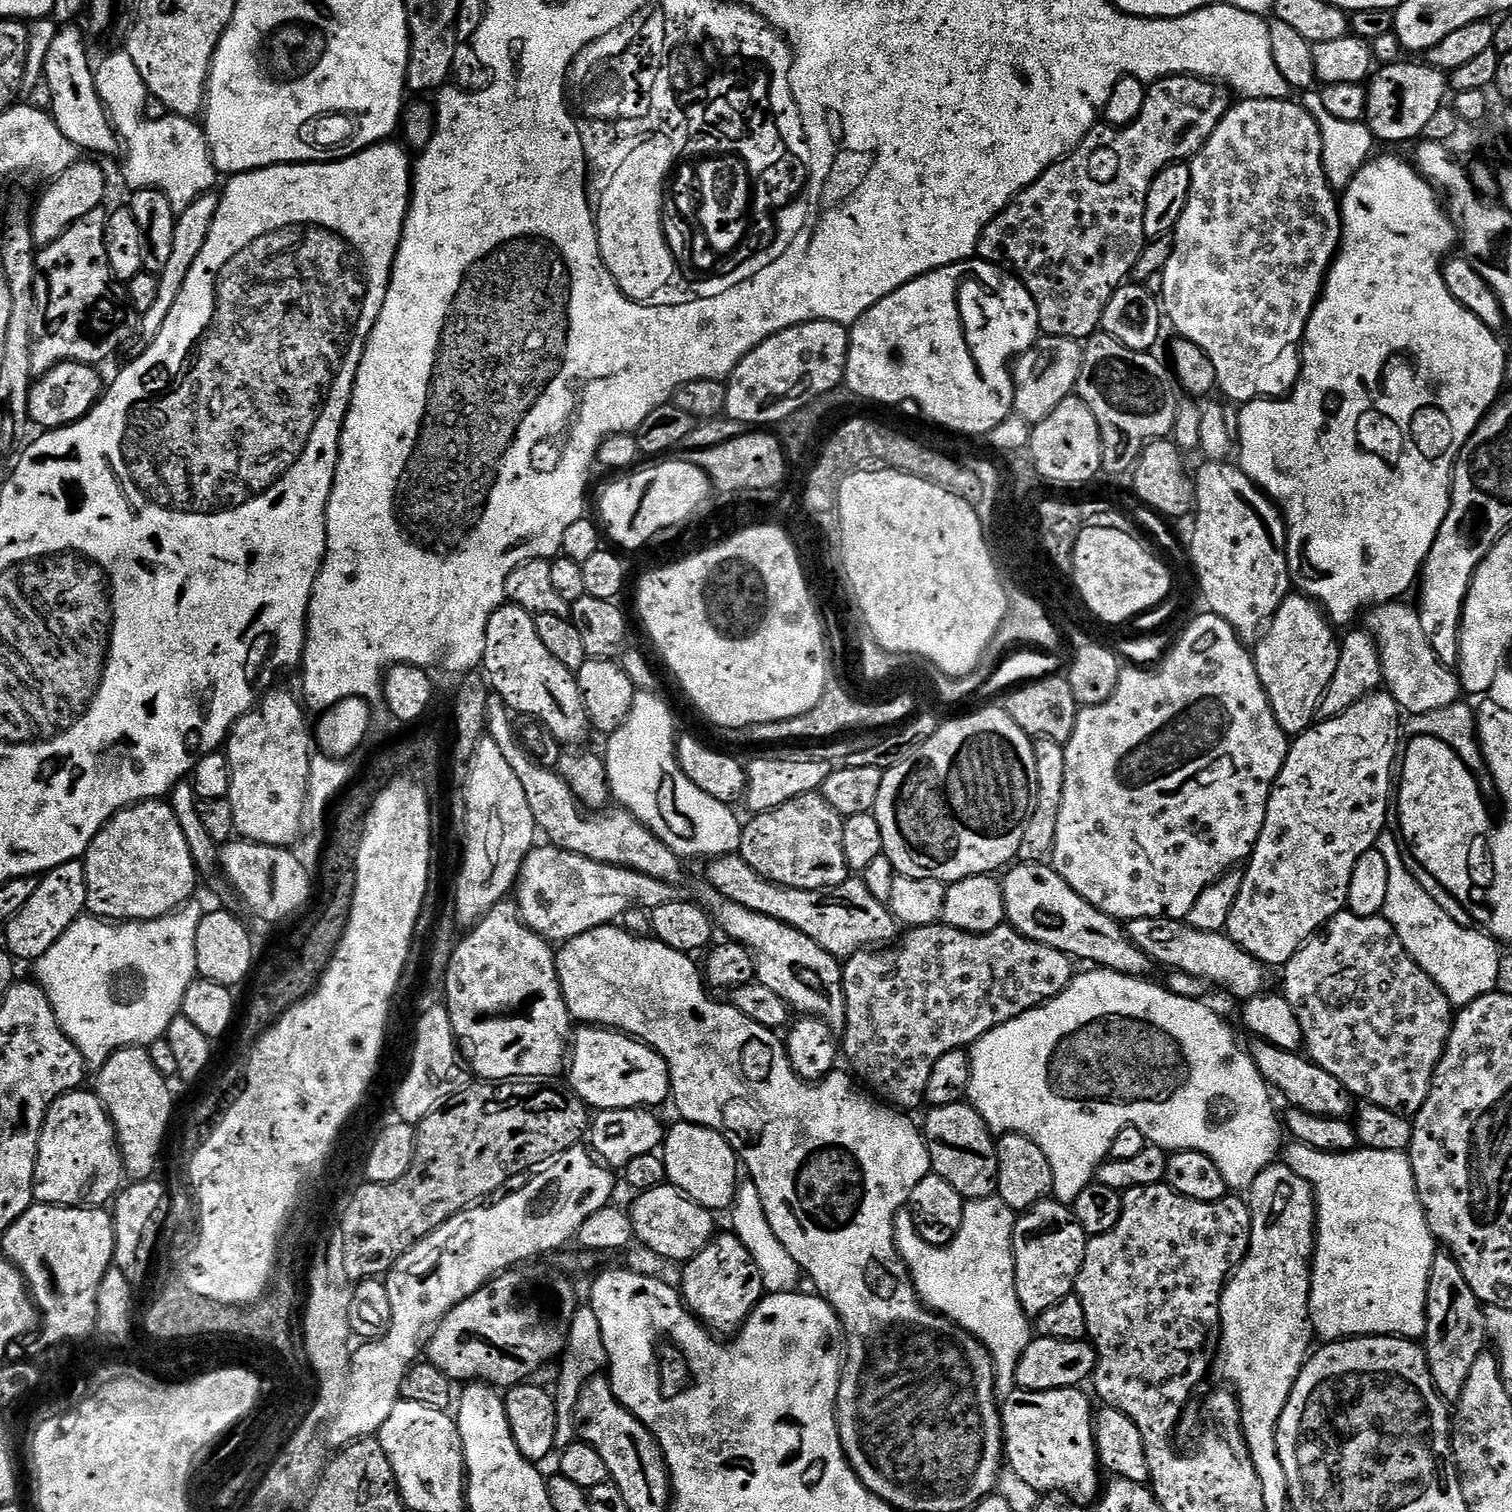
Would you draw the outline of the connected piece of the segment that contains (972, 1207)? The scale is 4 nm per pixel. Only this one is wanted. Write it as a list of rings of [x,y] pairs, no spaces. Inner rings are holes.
[[[993,1194],[987,1196],[985,1200],[969,1200],[964,1205],[964,1217],[962,1218],[961,1228],[958,1229],[953,1240],[942,1248],[942,1252],[939,1247],[927,1246],[920,1246],[920,1249],[912,1248],[909,1252],[906,1252],[908,1273],[912,1276],[917,1294],[920,1295],[921,1304],[923,1304],[925,1308],[930,1308],[932,1311],[940,1313],[940,1315],[947,1318],[947,1320],[952,1320],[959,1328],[965,1328],[965,1330],[971,1334],[975,1340],[980,1341],[980,1343],[984,1345],[985,1350],[992,1355],[992,1365],[994,1366],[994,1374],[996,1375],[996,1395],[1000,1398],[1017,1391],[1016,1371],[1018,1370],[1018,1358],[1022,1358],[1026,1346],[1034,1338],[1033,1321],[1022,1310],[1022,1302],[1018,1302],[1018,1290],[1016,1289],[1014,1254],[1012,1253],[1012,1235],[1014,1234],[1016,1218],[1017,1213],[1013,1212],[1010,1206],[1006,1206],[1006,1202],[1002,1202],[999,1195]],[[940,1254],[944,1254],[944,1260],[936,1260]]]

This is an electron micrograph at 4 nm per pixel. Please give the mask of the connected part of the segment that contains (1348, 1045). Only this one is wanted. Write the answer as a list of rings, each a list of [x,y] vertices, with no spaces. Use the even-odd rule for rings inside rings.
[[[1347,910],[1339,912],[1303,948],[1298,949],[1294,958],[1290,958],[1288,963],[1283,965],[1282,972],[1284,972],[1282,994],[1290,1002],[1294,1014],[1302,1026],[1303,1051],[1313,1064],[1322,1066],[1322,1070],[1341,1077],[1344,1083],[1350,1086],[1353,1093],[1417,1092],[1417,1094],[1423,1094],[1430,1090],[1432,1075],[1448,1045],[1454,1009],[1452,1003],[1446,998],[1446,994],[1442,994],[1438,982],[1434,982],[1434,978],[1430,978],[1430,974],[1426,974],[1426,970],[1422,970],[1422,966],[1418,966],[1418,962],[1414,962],[1414,958],[1410,958],[1406,946],[1402,946],[1402,938],[1398,938],[1394,926],[1390,926],[1390,922],[1385,920],[1383,915],[1356,916]]]

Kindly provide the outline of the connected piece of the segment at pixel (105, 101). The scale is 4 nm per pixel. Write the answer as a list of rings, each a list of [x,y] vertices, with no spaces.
[[[120,50],[105,58],[95,69],[96,89],[104,111],[112,119],[116,135],[123,147],[128,148],[128,161],[124,164],[124,180],[129,189],[157,188],[166,198],[170,198],[173,210],[184,212],[188,204],[193,204],[200,196],[213,191],[217,186],[218,173],[204,129],[195,119],[186,116],[164,114],[161,120],[143,114],[143,104],[150,100],[150,93],[134,66],[134,58],[126,50]]]

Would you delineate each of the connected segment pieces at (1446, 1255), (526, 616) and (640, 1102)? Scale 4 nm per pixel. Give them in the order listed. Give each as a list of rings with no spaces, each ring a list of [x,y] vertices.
[[[1447,1250],[1437,1251],[1432,1269],[1430,1270],[1430,1282],[1428,1283],[1428,1321],[1422,1337],[1424,1355],[1428,1357],[1428,1369],[1432,1375],[1434,1386],[1438,1394],[1445,1402],[1455,1402],[1466,1390],[1466,1378],[1470,1378],[1470,1370],[1474,1366],[1474,1358],[1485,1351],[1488,1340],[1488,1327],[1484,1325],[1485,1305],[1470,1290],[1470,1282],[1462,1275],[1462,1266],[1458,1266],[1456,1257]]]
[[[511,602],[505,603],[486,626],[486,650],[483,671],[495,695],[504,699],[513,713],[532,716],[533,721],[547,728],[561,745],[576,746],[590,732],[582,690],[572,672],[538,638],[536,616]]]
[[[580,1026],[570,1041],[567,1083],[592,1110],[648,1108],[669,1099],[672,1083],[666,1062],[654,1049],[619,1030]]]

